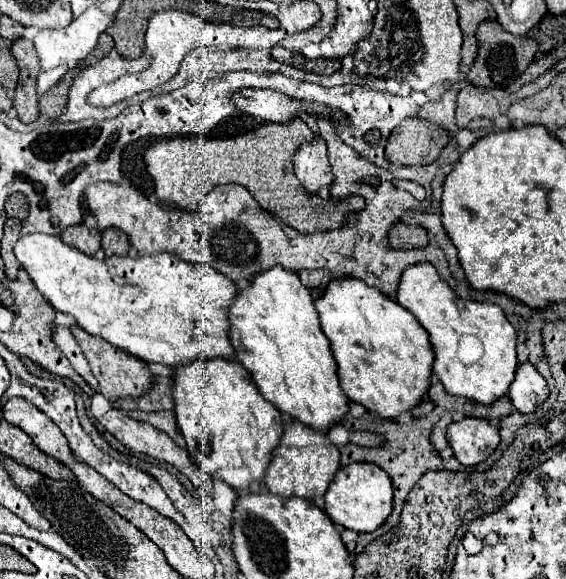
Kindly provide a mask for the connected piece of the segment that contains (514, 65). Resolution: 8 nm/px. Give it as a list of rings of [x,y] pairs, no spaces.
[[[490,20],[480,24],[480,28],[476,30],[476,40],[478,40],[478,58],[470,66],[468,82],[486,90],[510,86],[528,68],[528,64],[534,60],[538,52],[538,44],[534,40],[512,36],[504,32],[498,22],[490,22]]]

